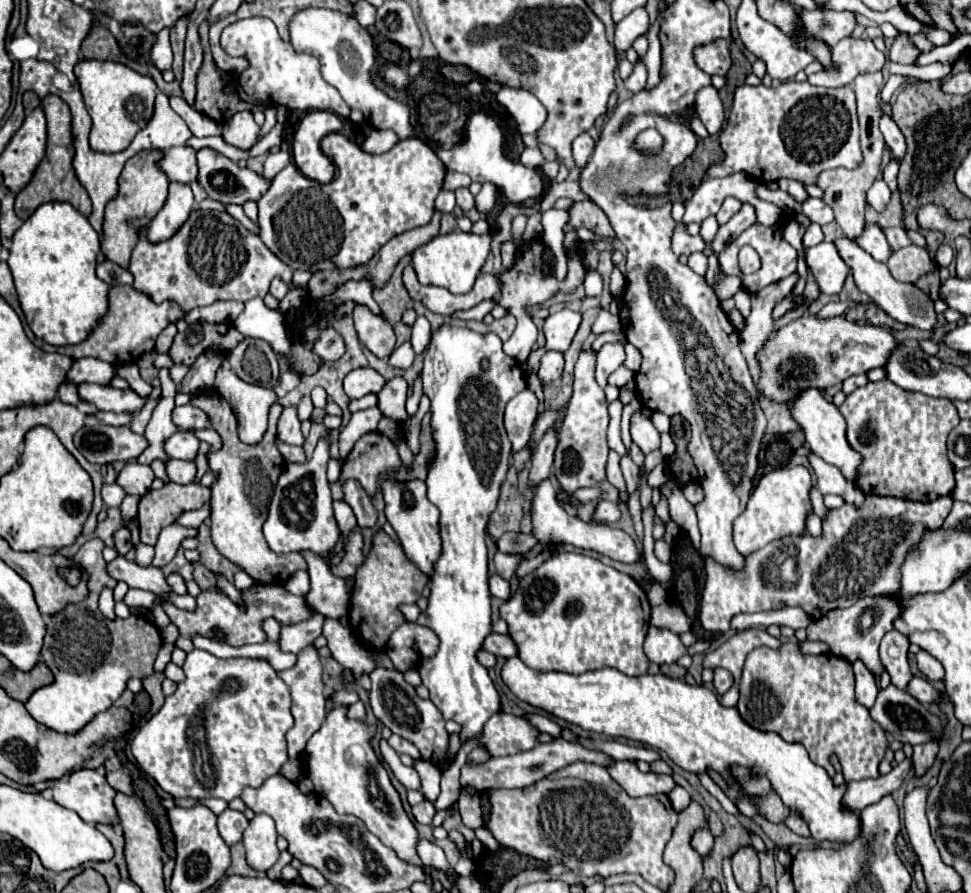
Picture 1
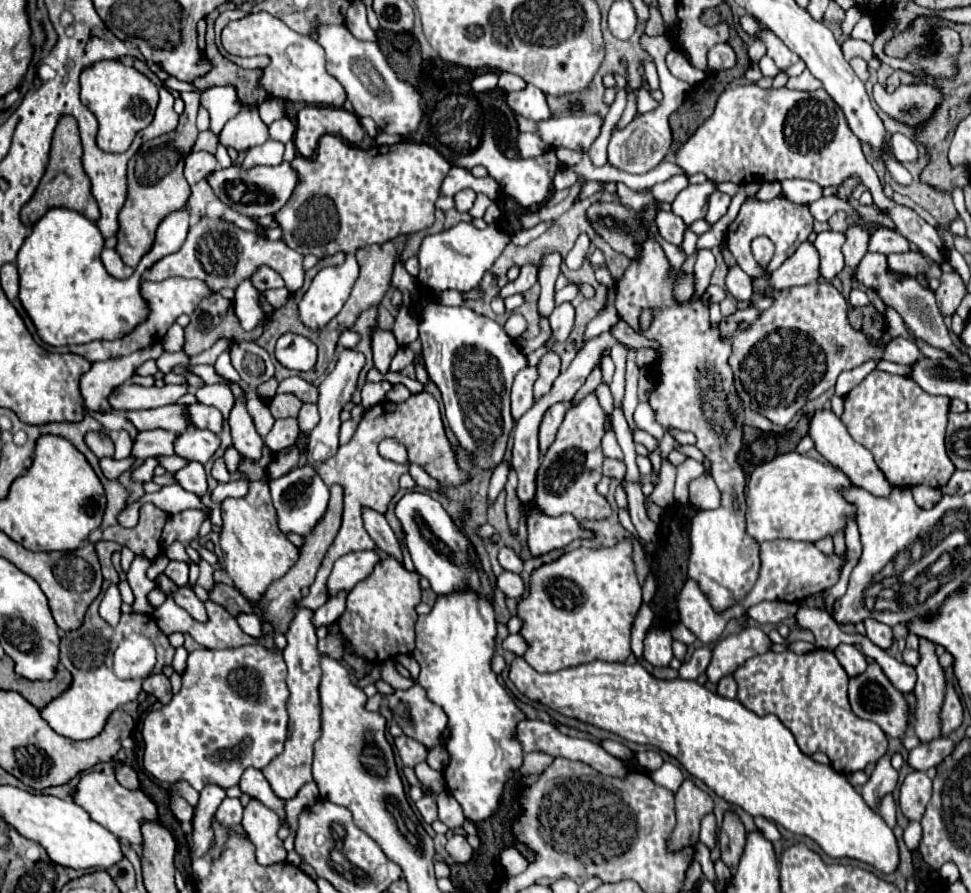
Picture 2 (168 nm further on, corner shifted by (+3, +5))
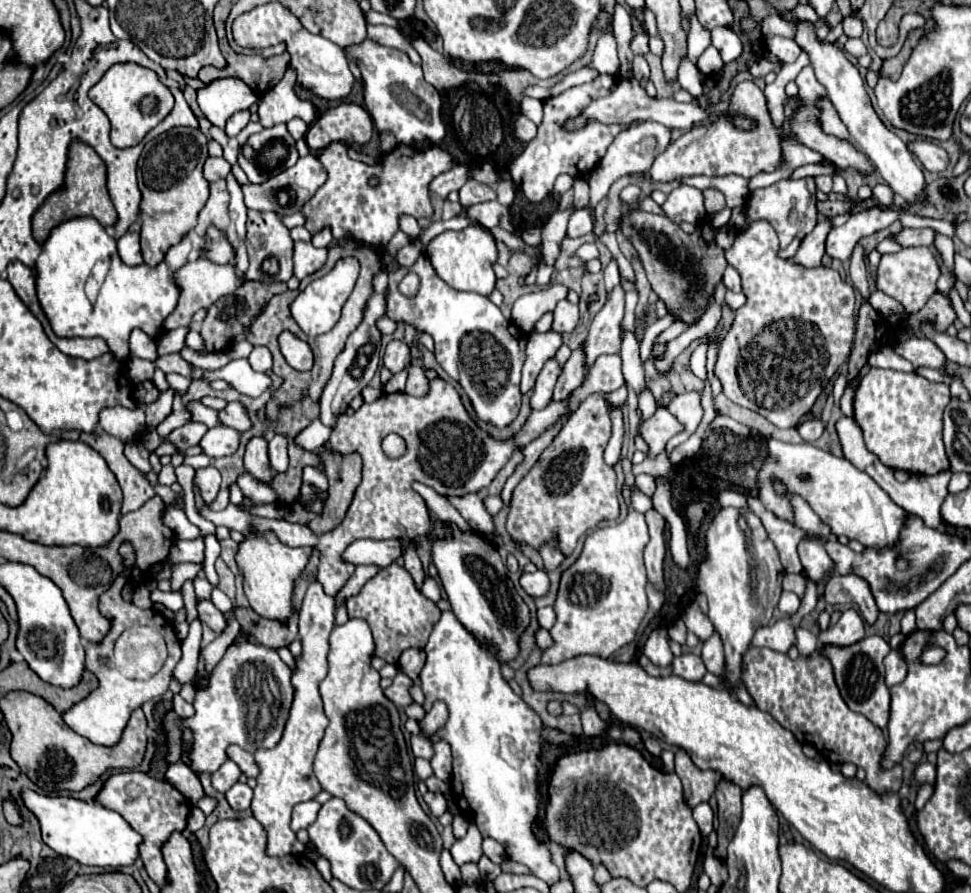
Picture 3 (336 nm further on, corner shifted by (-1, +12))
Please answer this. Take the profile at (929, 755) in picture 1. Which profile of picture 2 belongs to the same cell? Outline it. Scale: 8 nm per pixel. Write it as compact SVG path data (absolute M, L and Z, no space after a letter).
M919 637L921 661L917 669L915 685L915 733L921 741L931 741L941 737L939 711L945 699L945 675L935 655L935 643Z

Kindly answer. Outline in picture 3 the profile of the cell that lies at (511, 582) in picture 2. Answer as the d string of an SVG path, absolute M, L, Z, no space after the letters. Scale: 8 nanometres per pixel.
M537 570L533 574L523 572L519 578L519 584L529 596L543 596L549 590L549 578L547 578L545 570Z

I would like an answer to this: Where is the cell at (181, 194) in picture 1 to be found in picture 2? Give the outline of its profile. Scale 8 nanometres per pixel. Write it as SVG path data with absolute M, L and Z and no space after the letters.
M49 209L33 227L17 255L21 277L21 303L37 327L39 337L51 345L75 345L95 339L115 341L131 333L149 315L141 297L141 273L169 253L177 253L189 231L187 209L167 215L157 227L153 249L141 259L129 279L111 277L101 265L103 235L93 221L71 209Z

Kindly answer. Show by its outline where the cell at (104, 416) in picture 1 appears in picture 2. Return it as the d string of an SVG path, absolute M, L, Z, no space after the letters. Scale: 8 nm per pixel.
M165 405L147 411L127 411L129 421L139 431L153 431L153 429L167 429L167 431L185 431L193 427L189 421L189 413L185 413L185 405Z

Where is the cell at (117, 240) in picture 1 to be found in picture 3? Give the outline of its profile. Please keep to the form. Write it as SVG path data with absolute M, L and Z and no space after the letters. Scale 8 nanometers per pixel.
M171 128L145 144L139 158L141 254L145 264L157 266L165 250L197 224L197 214L209 198L209 184L201 174L205 158L207 138L199 128Z

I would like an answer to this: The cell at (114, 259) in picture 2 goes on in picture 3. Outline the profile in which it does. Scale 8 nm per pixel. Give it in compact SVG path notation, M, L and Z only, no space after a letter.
M127 232L125 236L121 236L117 240L117 252L119 252L121 262L127 264L127 266L139 266L139 264L143 264L141 250L139 250L139 234Z

